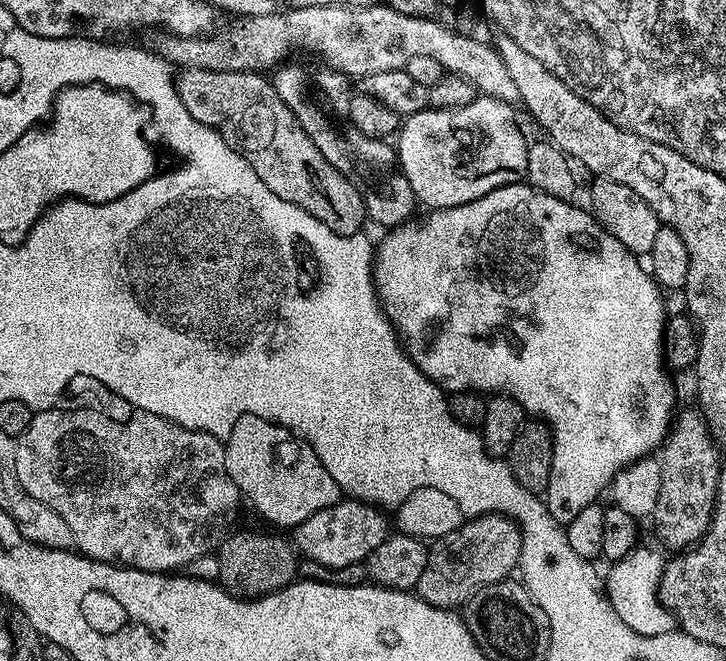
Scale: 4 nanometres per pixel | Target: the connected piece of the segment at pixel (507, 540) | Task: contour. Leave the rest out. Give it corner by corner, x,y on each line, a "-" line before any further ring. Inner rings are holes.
490,512
486,516
473,516
465,519
458,530
440,537
431,545
426,570
422,570
422,578
418,578
414,589
415,595
435,608
456,610
467,605
468,599
477,590
499,580
507,580
517,571
520,551
522,550
522,538
523,532
513,517
498,512

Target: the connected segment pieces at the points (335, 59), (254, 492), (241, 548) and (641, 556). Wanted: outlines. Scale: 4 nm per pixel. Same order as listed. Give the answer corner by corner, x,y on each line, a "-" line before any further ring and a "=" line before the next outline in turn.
333,2
330,6
289,7
287,11
249,16
234,22
238,24
230,25
217,36
164,34
158,45
160,57
181,69
260,72
275,69
293,54
317,52
321,61
331,64
349,78
363,78
382,70
404,69
410,58
429,57
442,62
445,73
474,82
477,93
509,102
520,99
518,86
514,84
514,78
510,78
510,70
506,70
506,62
502,62
495,47
491,43
483,44
474,38
466,38
447,23
398,14
398,10
389,8
384,2
369,2
365,8
350,8
347,3
=
246,414
242,418
238,418
238,422
234,422
234,430
230,430
230,434
226,438
224,453
226,454
226,470
239,488
241,497
245,501
249,500
272,523
269,525
275,526
277,529
295,529
296,525
302,523
306,518
310,518
310,514
318,514
318,510
331,504
337,504
342,498
340,487
334,482
334,478
328,473
326,466
322,466
315,448
301,440
290,429
284,428
272,420
258,418
254,414
=
268,531
272,532
236,532
221,542
219,583
229,592
241,598
259,598
297,579
298,553
293,541
279,531
=
640,546
624,560
617,560
609,567
608,578
606,576
604,580
606,595
622,621
638,634
660,635
673,625
674,617
662,606
660,598
660,580
666,564
667,559
658,551

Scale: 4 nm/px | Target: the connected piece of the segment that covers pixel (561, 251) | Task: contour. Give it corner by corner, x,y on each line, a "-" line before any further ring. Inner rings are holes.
527,182
518,184
507,184
501,188
490,190
490,194
486,194
482,198
478,198
474,202
466,202
462,206
454,206
453,208
438,208
427,213
425,220
413,218
403,224
396,225
387,233
388,236
374,252
374,263
372,265
372,278
376,282
376,295
380,298
380,305
384,308
384,312
388,315
388,319
392,321
392,326
396,330
396,335
400,337
404,350
408,353
408,357
415,362
418,370
422,370
422,374
430,377
435,384
447,390
449,393
454,392
479,392
481,394
499,394
514,398
524,408
525,413
531,414
533,417
539,418
549,425
552,429
552,469
550,470
550,478
546,489
546,503
548,512
562,526
566,526
573,518
586,510
586,506
597,503
600,491
607,489
611,485
612,480
619,474
627,464
634,463
635,460
643,460
651,457
652,452
661,447
667,441
670,435
670,429
674,424
674,411
672,407
676,404
676,392
672,389
672,380
668,377
668,372
664,369
666,365
665,357
665,325
666,313
664,314
664,296
659,284
650,275
649,269
644,268
641,261
630,250
626,250
626,246
622,246
622,242
618,242
618,238
614,238
604,227
599,224
592,215
591,211
575,208
575,203
559,200
550,194
542,194
538,189
532,187

